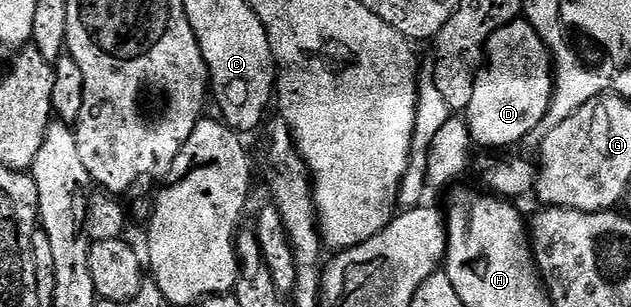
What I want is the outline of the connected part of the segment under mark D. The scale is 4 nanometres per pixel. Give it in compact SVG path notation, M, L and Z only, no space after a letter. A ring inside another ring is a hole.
M524 17L503 24L487 40L485 61L475 80L475 93L471 95L471 104L463 112L463 118L469 125L469 134L481 146L513 146L524 143L529 133L543 120L549 111L553 99L553 79L555 67L549 52L549 45L539 36L539 32Z

